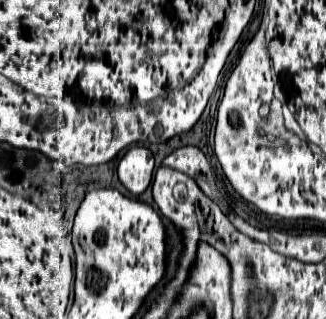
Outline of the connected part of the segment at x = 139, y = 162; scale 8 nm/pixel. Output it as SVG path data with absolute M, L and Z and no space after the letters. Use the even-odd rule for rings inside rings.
M143 145L131 147L119 161L117 173L119 173L119 181L131 193L141 195L149 187L153 177L153 153Z

